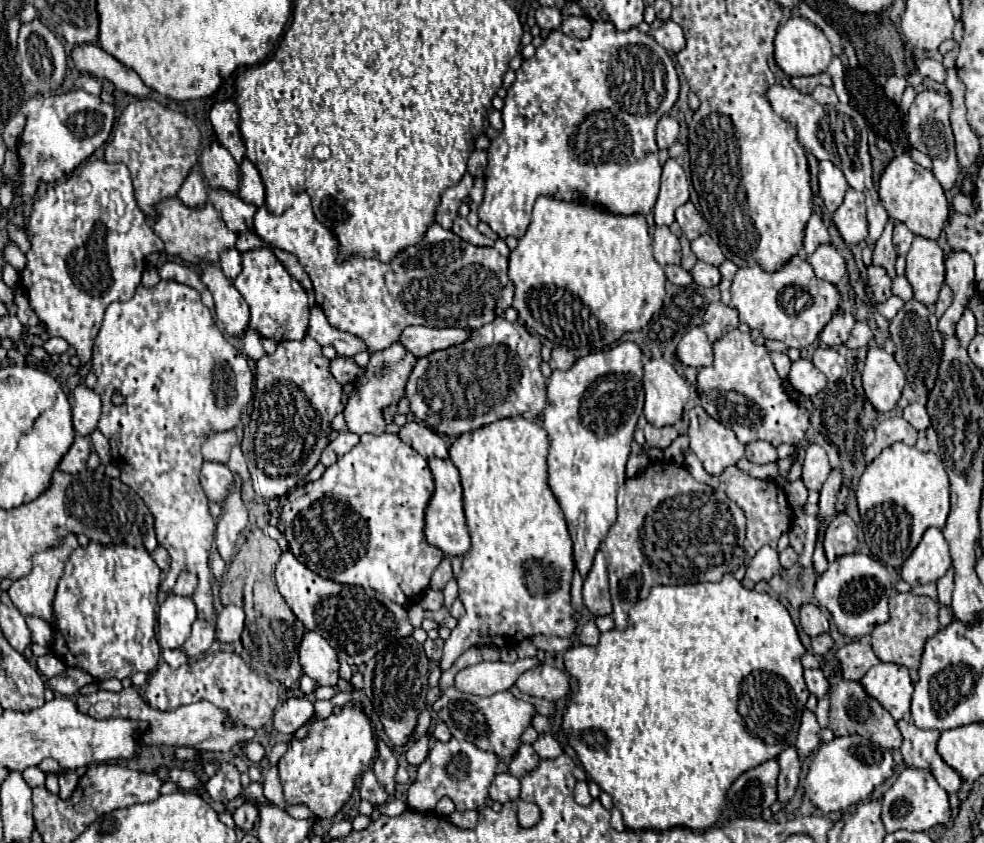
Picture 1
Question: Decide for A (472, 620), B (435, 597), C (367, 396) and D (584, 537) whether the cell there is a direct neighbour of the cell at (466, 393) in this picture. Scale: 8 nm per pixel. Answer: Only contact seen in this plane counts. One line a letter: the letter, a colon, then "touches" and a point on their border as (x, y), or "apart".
A: touches (492, 422)
B: apart
C: touches (408, 376)
D: touches (546, 396)

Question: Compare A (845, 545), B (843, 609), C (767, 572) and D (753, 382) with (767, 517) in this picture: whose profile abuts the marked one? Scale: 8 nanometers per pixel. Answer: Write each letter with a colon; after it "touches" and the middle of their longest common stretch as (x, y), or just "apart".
A: apart
B: apart
C: touches (764, 546)
D: apart

